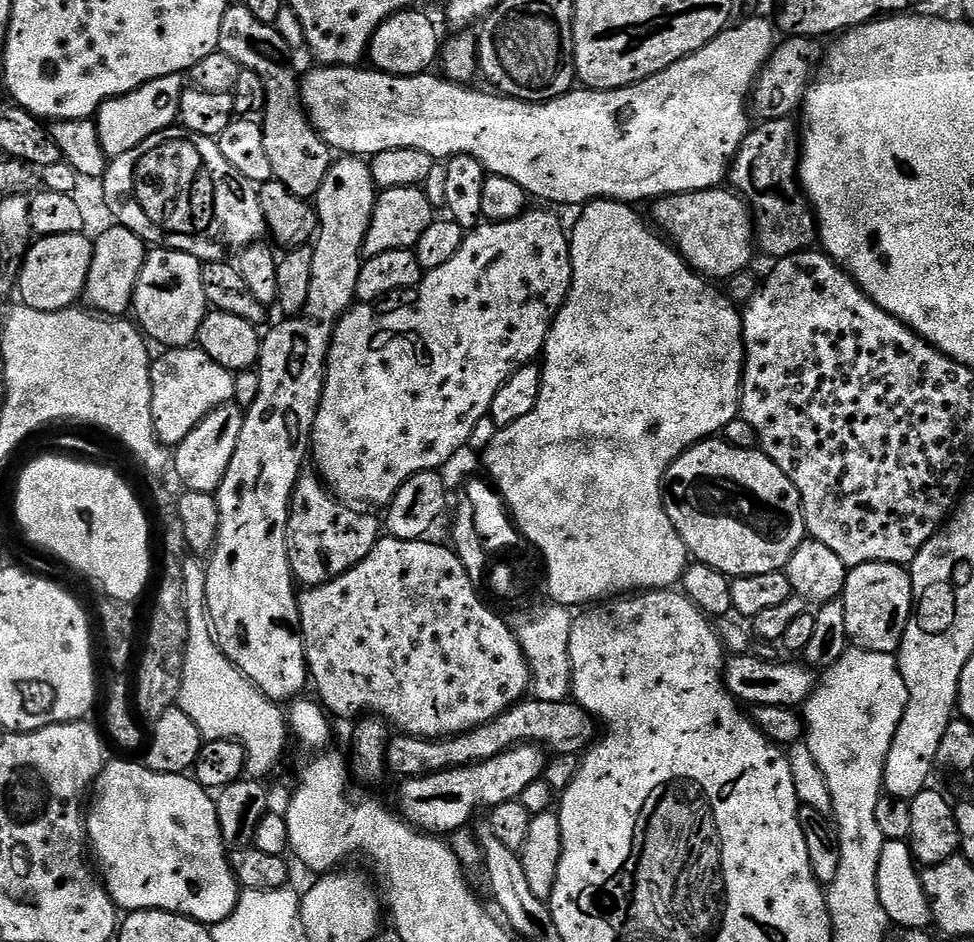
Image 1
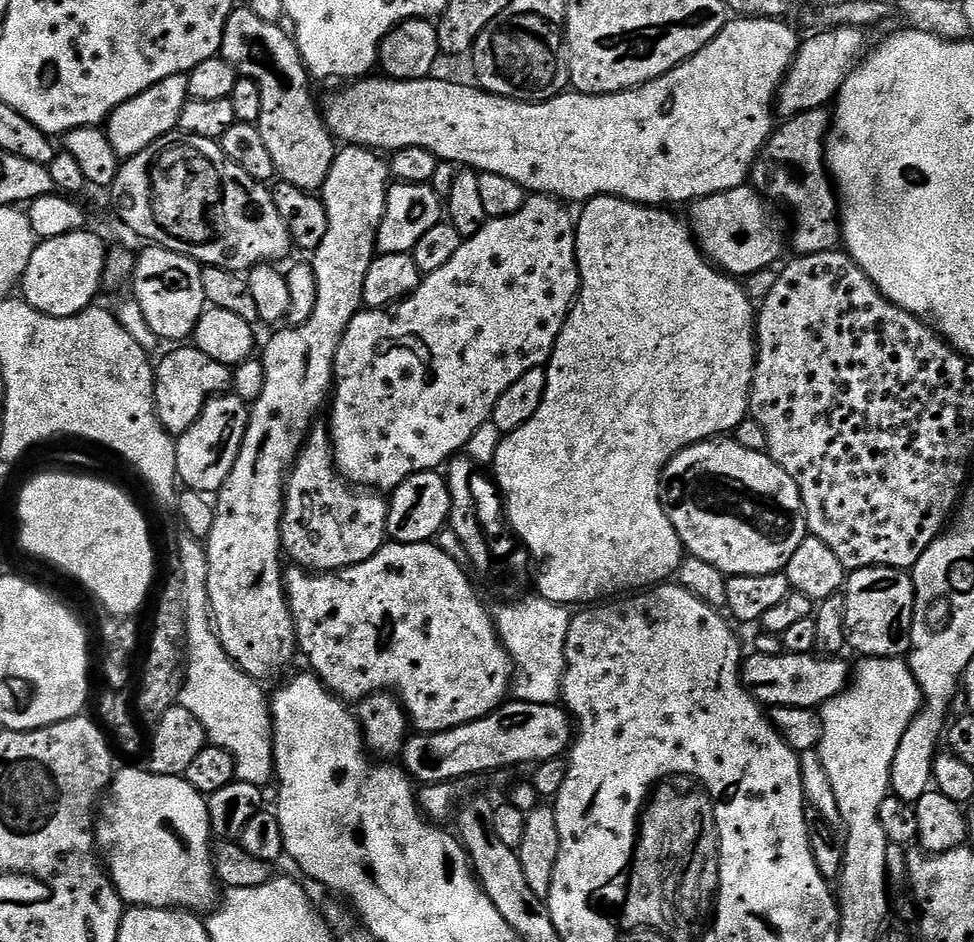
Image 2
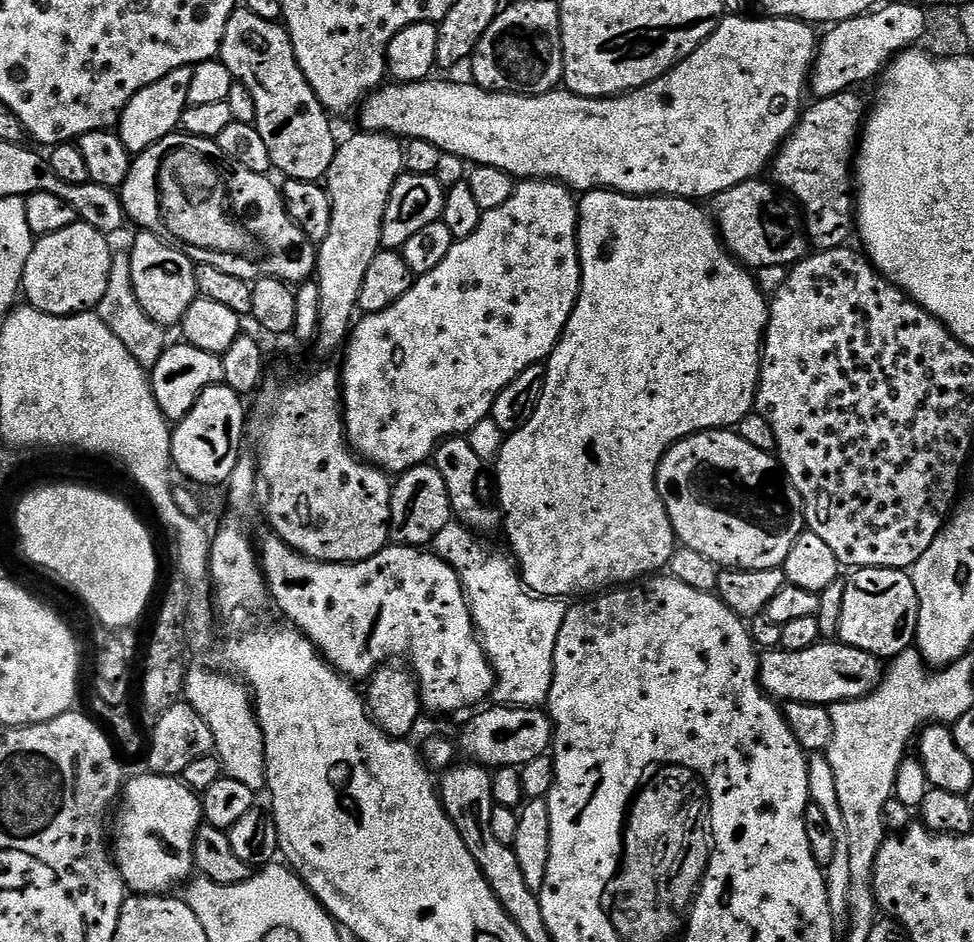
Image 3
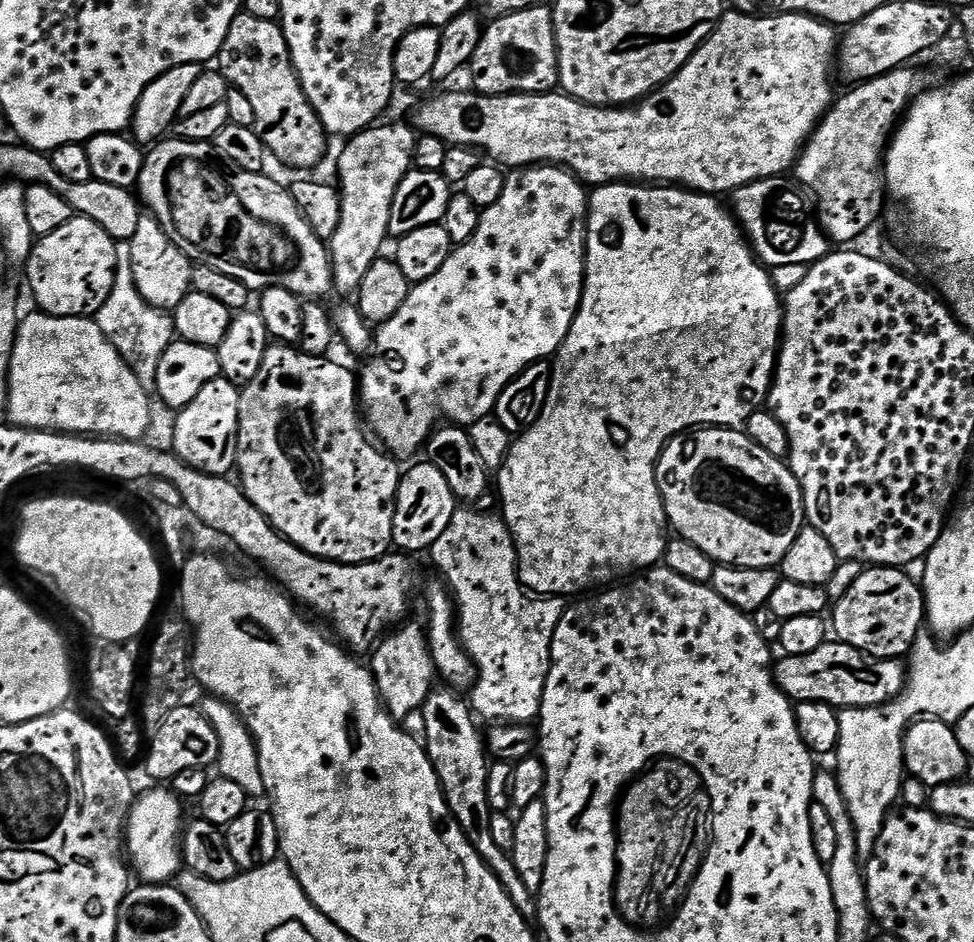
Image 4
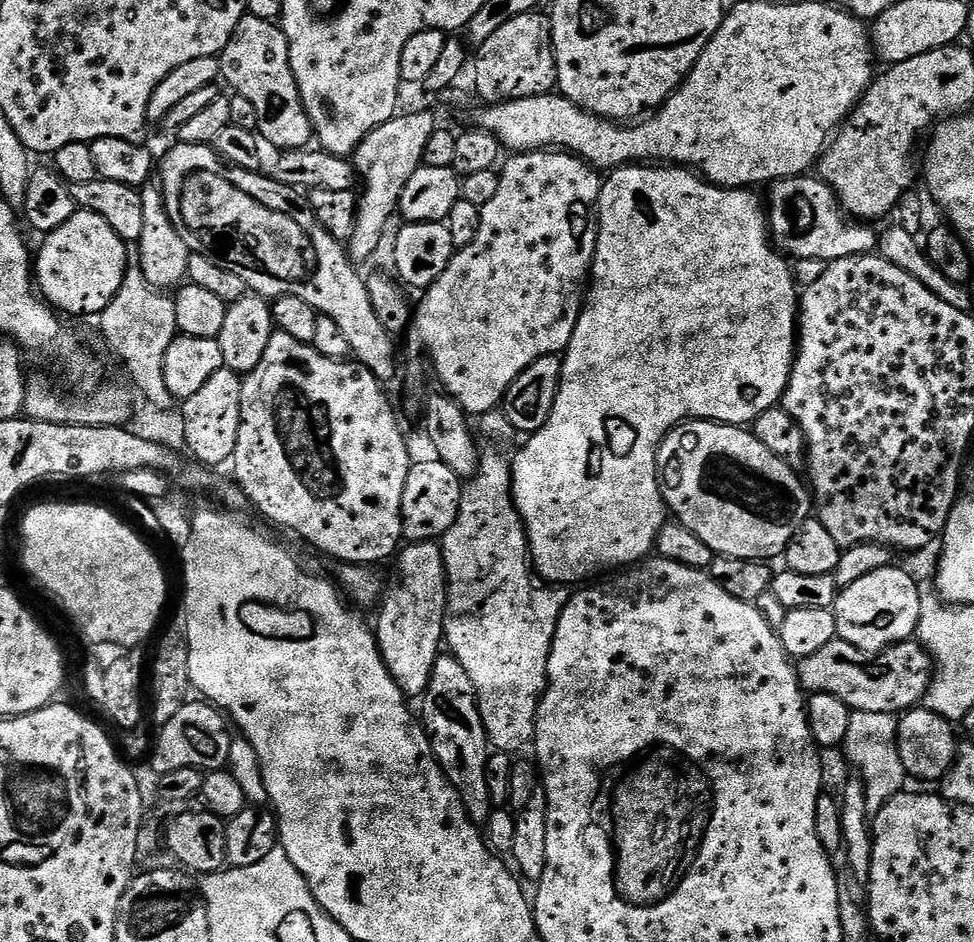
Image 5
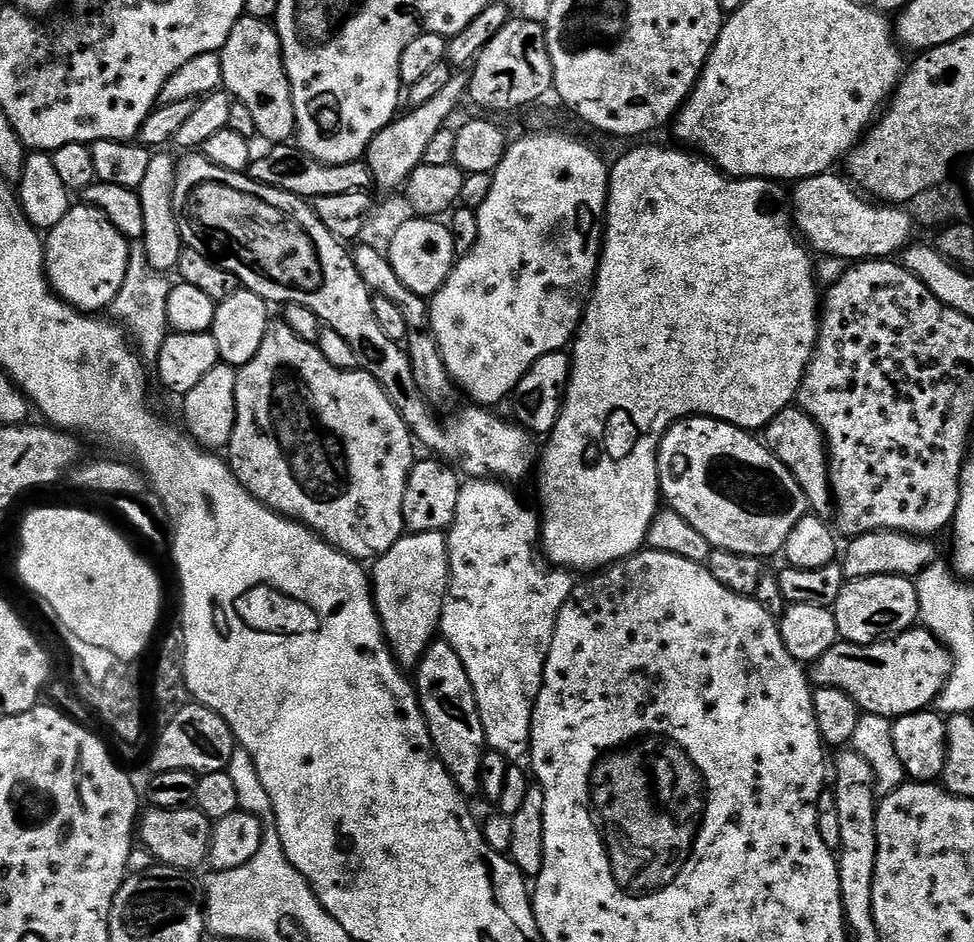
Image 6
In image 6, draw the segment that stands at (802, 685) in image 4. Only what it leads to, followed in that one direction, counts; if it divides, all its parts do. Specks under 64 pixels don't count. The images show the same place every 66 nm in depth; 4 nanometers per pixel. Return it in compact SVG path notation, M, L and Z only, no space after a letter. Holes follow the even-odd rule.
M913 626L906 632L878 640L875 644L837 642L830 650L826 650L826 654L822 654L822 658L810 665L810 680L816 688L837 688L850 694L861 713L897 718L931 709L937 703L952 673L952 662L952 655L935 634L923 626Z

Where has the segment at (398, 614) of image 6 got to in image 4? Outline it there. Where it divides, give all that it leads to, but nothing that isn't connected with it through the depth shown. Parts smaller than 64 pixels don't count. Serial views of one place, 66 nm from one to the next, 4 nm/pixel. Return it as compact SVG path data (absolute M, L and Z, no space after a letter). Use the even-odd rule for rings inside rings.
M408 623L393 627L377 643L370 656L370 667L376 688L380 692L380 702L397 722L404 722L407 716L412 716L415 712L417 715L423 709L426 698L434 691L438 680L425 625Z

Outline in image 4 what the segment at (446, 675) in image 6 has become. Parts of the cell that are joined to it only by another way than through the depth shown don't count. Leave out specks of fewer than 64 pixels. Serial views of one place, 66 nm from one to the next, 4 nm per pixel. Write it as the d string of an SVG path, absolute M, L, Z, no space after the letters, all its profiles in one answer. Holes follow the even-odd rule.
M440 686L426 698L422 717L424 716L423 739L426 741L428 756L432 760L440 785L444 788L444 797L458 826L462 826L466 838L470 838L470 846L478 850L478 854L484 859L486 866L490 866L498 882L502 882L506 894L510 894L510 902L518 906L523 916L532 918L538 912L537 897L526 886L526 882L522 882L511 855L503 852L490 834L490 818L493 811L490 806L490 794L486 792L490 756L486 751L485 737L476 729L477 717L469 701L460 696L463 695L457 689Z

